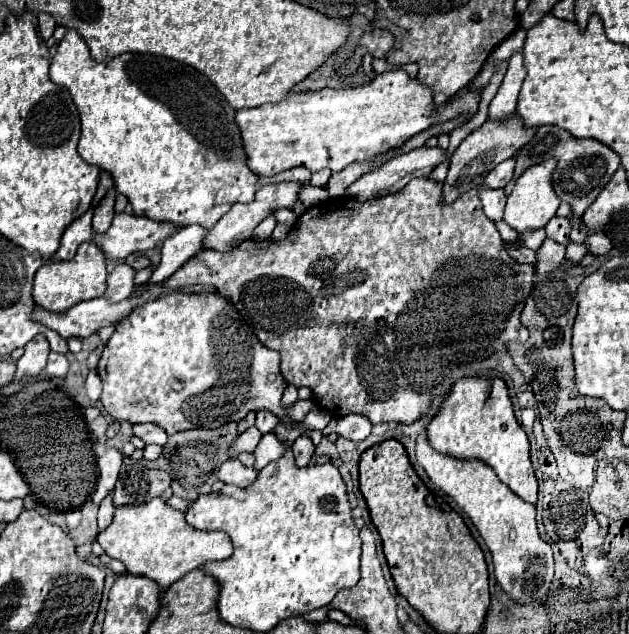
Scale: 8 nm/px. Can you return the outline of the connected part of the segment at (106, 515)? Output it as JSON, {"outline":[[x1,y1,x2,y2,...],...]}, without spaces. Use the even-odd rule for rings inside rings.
{"outline":[[107,494,105,496,105,500,101,502,101,506,99,506,99,514,97,514,97,524,99,524,99,528,103,528,111,518,113,518,113,496,111,494]]}

